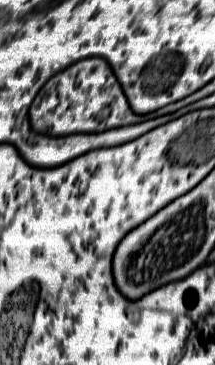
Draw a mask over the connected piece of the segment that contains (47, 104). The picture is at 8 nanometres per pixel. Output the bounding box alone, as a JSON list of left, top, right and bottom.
[30,57,148,135]

